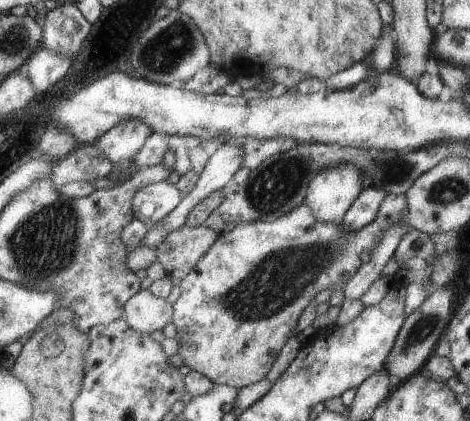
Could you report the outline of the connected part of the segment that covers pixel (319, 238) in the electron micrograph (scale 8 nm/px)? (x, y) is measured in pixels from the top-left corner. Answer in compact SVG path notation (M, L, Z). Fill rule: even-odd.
M388 195L387 199L382 202L381 208L378 210L374 221L362 226L360 229L351 230L345 228L338 222L323 222L317 220L314 212L308 204L300 204L294 207L285 214L274 218L272 221L266 220L249 221L234 226L229 232L224 232L216 240L216 243L208 249L208 251L198 260L194 269L180 282L179 288L181 294L178 300L173 303L173 323L177 327L177 337L179 341L179 353L184 359L185 365L190 369L203 373L204 376L209 377L215 384L228 384L229 386L236 386L241 388L249 386L250 384L260 381L271 369L275 368L277 357L280 355L282 348L290 337L295 335L298 318L306 306L322 289L333 289L340 291L343 285L360 269L364 263L361 255L375 248L378 242L383 238L384 232L387 228L392 228L398 222L404 220L408 215L407 199L405 195Z

